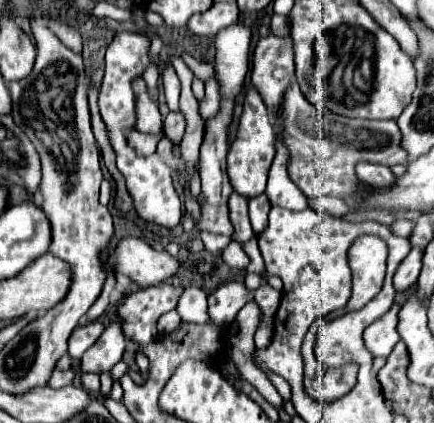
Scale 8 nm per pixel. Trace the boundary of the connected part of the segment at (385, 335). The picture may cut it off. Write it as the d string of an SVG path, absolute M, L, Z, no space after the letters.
M395 304L383 318L379 318L369 328L365 328L363 342L373 356L387 358L391 354L393 346L399 342L399 334L395 328L397 326L397 312L399 312L399 306Z

